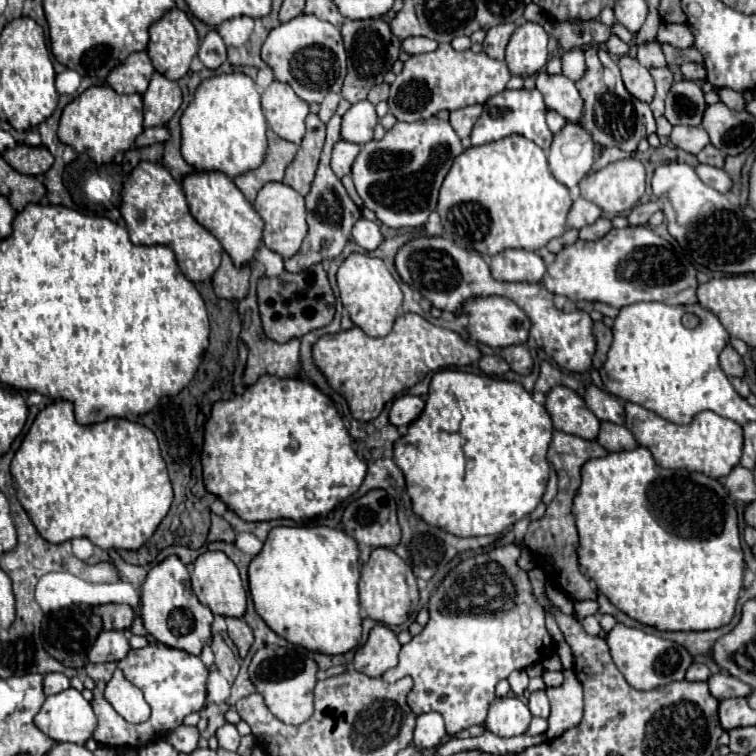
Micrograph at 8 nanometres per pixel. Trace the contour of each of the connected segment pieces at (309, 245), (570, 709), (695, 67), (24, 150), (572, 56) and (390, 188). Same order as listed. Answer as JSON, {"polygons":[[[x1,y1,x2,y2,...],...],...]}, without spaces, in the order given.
{"polygons":[[[335,114,329,120,329,124,327,124,327,142,325,142,325,148,323,148,323,154,321,154,321,162,319,162,313,186,311,186,311,192,305,196,309,234,305,236,301,250,293,258,285,260,285,270,287,272,303,272,305,268,309,268,309,266,313,266,317,262,337,258,343,252,345,244,351,240,351,228,355,226,357,220,363,218,361,212,359,212,359,208,349,198,345,186,341,184,341,180,335,176,335,172,329,166,331,148,339,140,341,140,341,116]],[[565,670,565,684,557,688,547,688,547,698,551,702,551,716,547,738,553,740,577,726,583,716,583,690,573,670]],[[693,62,681,64,681,74,683,74,687,80,705,80,705,76,707,76,705,68,699,66,699,64,693,64]],[[19,144,17,148,5,150,3,158,13,170,17,170,21,174,27,174,27,176,45,174,53,166,53,156,45,146,31,148,31,146]],[[581,48,569,50,563,54,563,74,569,76,573,82,581,80,585,74,585,54]],[[433,116,411,124,397,122,383,140,371,140,361,146,353,164,353,184,365,208,373,210,385,226,419,228,425,226,429,214,437,208,439,188,461,152,461,140,445,120]]]}

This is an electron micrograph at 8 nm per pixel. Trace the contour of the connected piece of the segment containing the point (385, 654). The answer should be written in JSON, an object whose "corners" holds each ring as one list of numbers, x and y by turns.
{"corners":[[377,624,353,658,353,666,357,672,363,672,371,678,379,678,389,668,397,666,397,654,401,644,397,636,383,624]]}

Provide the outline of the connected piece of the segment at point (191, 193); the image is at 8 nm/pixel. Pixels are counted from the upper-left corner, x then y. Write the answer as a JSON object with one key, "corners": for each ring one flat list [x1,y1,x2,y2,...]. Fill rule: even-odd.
{"corners":[[195,172,183,178,183,190,193,218,213,236,217,236,223,250,231,256,233,264,237,268,251,264,263,244,265,224,255,208,245,200,245,196,241,196,241,190,233,184,233,180,221,172]]}

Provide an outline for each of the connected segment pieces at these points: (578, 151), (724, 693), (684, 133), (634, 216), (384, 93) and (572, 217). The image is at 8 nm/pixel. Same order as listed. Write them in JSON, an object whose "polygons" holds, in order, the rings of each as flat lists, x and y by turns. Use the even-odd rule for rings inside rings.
{"polygons":[[[565,124,555,136,549,150,551,174,567,188,577,186,595,162,593,138,579,124]],[[715,674,707,680,709,684,709,690,711,694,717,698,717,700,725,700,725,698,733,698,733,696,749,696,751,694,751,688,733,678,733,676,725,676,725,674]],[[673,126,669,140,673,142,673,146,697,154,709,144,709,134,701,126]],[[647,202,647,204,639,204,631,210,631,214,627,216,629,218,629,224,631,226,643,226,647,224,647,220,651,218,651,214,655,214,659,210,659,204,657,202]],[[379,84,379,86,375,86,375,88,369,90,367,100,369,100,371,104,379,104,381,100,387,100,387,96,389,96,389,86,387,86,387,84]],[[577,198,567,214,567,228,583,228,587,224,593,224,597,218,601,218,601,208,589,200]]]}

